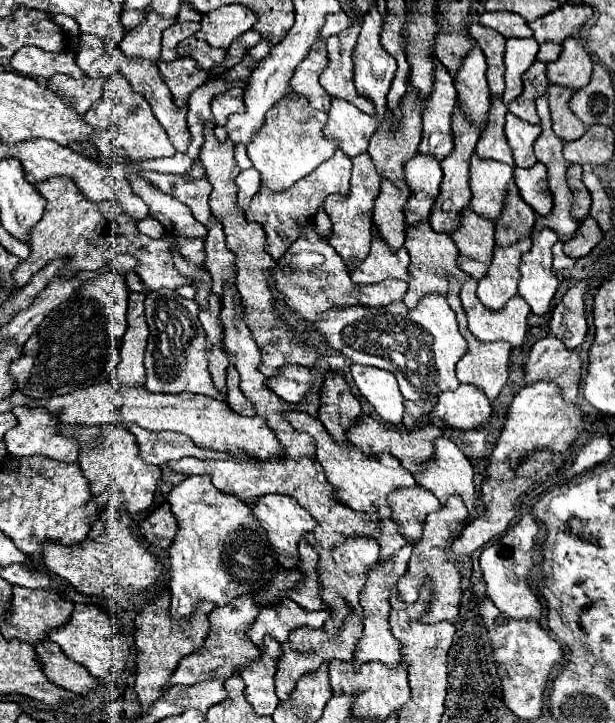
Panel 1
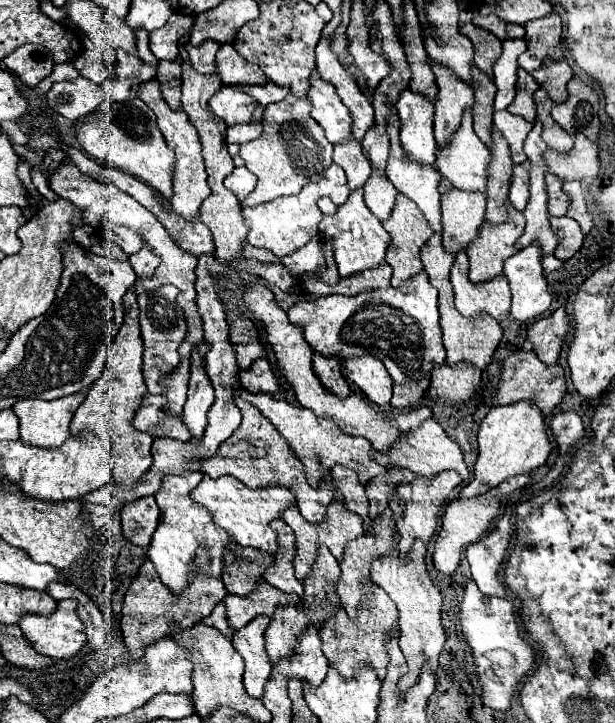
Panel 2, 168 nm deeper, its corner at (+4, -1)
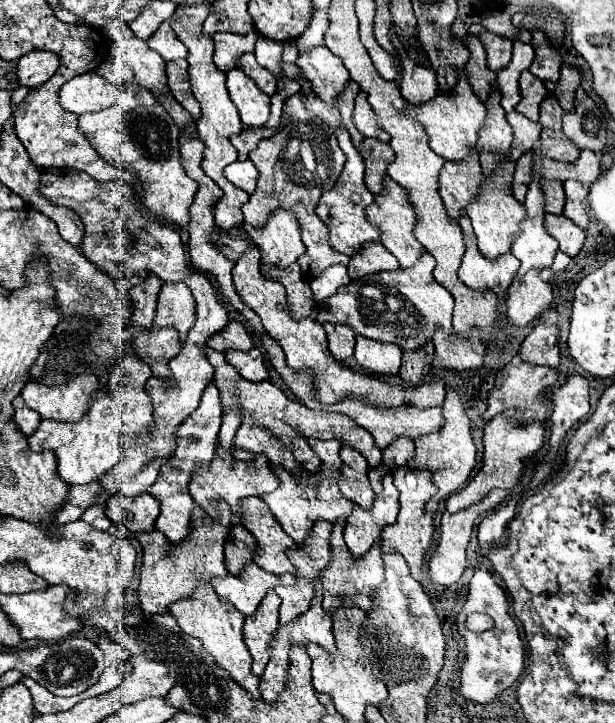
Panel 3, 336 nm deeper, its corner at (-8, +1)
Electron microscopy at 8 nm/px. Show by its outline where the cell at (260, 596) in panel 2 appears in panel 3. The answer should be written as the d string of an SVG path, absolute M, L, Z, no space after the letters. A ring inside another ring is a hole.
M248 564L244 568L242 576L226 576L212 580L212 586L222 602L232 604L238 612L244 616L252 616L268 590L274 586L288 586L296 584L297 579L292 574L276 576L270 572L264 572L258 564Z

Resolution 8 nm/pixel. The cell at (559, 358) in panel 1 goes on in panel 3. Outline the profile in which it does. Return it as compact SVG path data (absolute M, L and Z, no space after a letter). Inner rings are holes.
M518 356L512 358L510 364L506 364L498 376L496 376L496 384L490 390L490 398L488 398L488 410L484 412L484 420L488 422L490 418L494 418L496 414L502 414L510 408L522 408L524 410L524 420L546 420L548 414L548 404L544 404L542 394L556 386L560 380L560 372L556 368L548 368L548 366L536 366L536 364L528 364L524 360L520 360Z

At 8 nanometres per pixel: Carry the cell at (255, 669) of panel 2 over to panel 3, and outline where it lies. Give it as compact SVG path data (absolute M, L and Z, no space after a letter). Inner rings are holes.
M272 590L262 600L260 610L256 610L250 618L246 618L244 624L244 642L254 658L252 672L258 678L262 676L264 666L270 660L270 642L278 628L278 608L280 608L280 598Z

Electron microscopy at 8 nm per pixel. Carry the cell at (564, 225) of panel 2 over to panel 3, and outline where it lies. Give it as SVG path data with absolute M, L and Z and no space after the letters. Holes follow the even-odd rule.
M546 214L544 226L550 232L550 236L556 236L562 252L566 252L572 258L580 252L586 240L586 230L572 224L572 220L568 220L566 216L556 216L556 214Z

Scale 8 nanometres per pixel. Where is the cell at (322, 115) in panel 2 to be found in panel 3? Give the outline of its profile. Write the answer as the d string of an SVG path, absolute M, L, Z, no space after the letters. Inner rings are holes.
M316 46L300 52L296 64L302 68L304 76L312 82L312 90L322 102L336 106L336 98L350 82L350 74L342 60L334 56L326 46Z

